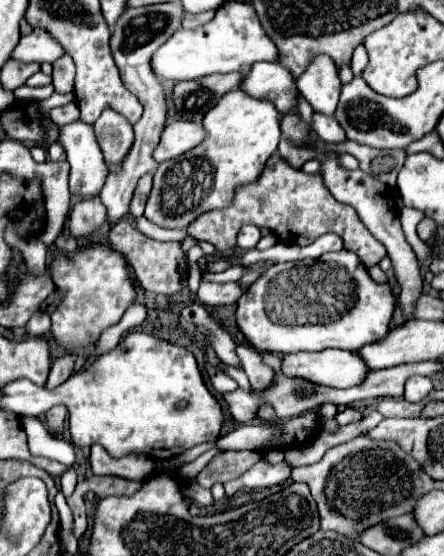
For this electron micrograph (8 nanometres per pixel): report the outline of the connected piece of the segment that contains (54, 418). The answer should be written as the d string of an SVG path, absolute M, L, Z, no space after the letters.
M52 407L52 409L48 409L46 413L44 413L44 425L48 427L48 431L52 433L52 435L56 435L56 437L60 437L62 435L62 431L64 431L64 419L66 419L66 407Z

